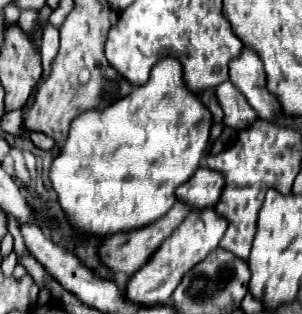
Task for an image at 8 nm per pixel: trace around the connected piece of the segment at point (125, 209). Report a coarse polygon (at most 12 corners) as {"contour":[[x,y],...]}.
{"contour":[[164,56],[82,112],[50,168],[76,228],[152,224],[212,114]]}

